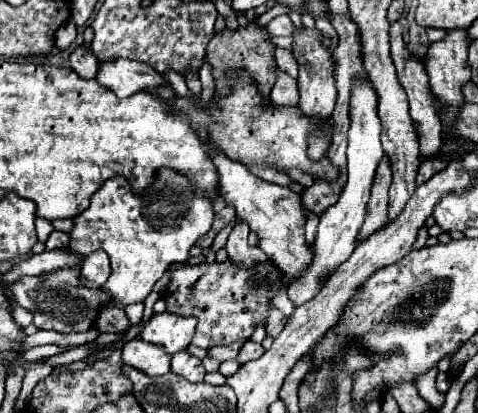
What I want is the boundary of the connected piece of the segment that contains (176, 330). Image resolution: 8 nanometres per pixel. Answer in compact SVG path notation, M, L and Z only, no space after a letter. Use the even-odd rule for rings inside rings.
M165 311L153 315L147 321L141 339L161 345L169 355L175 355L177 351L189 347L195 333L195 325L197 325L195 317L181 317Z

